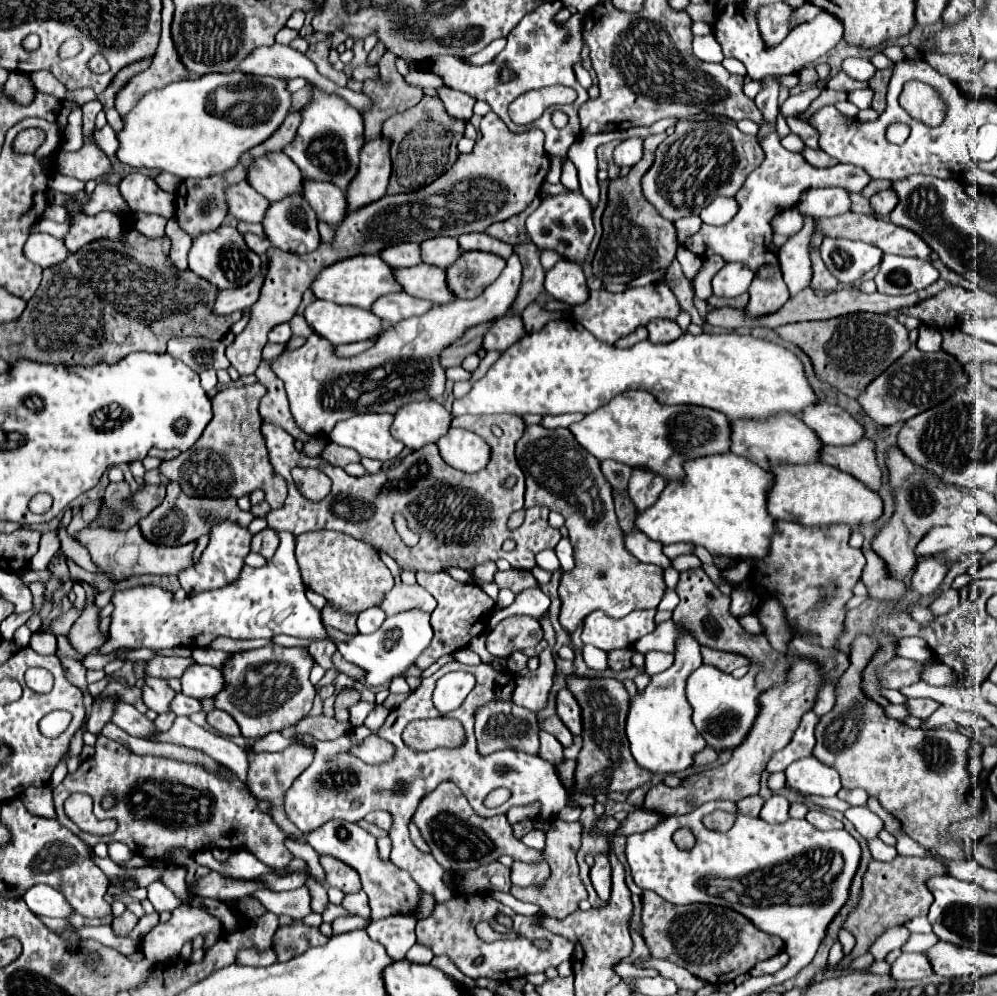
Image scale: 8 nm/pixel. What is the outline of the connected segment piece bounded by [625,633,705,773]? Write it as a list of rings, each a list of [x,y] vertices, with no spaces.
[[[689,635],[679,637],[675,663],[667,671],[653,675],[649,685],[629,699],[625,733],[635,761],[651,773],[677,773],[693,763],[693,755],[705,747],[705,739],[691,723],[691,707],[685,699],[687,677],[701,665],[701,646]]]

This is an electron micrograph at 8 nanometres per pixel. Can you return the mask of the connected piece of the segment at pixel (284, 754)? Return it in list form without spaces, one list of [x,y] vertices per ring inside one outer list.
[[[287,747],[279,753],[259,753],[259,755],[253,755],[251,749],[247,749],[247,755],[249,755],[249,779],[247,779],[247,787],[251,789],[253,795],[259,795],[259,799],[267,799],[269,803],[275,803],[275,811],[271,813],[271,819],[275,821],[275,825],[289,837],[289,835],[303,835],[287,817],[285,813],[285,807],[283,807],[283,797],[285,797],[285,791],[293,785],[293,781],[309,767],[311,759],[313,759],[313,751],[311,749],[305,749],[305,747]]]

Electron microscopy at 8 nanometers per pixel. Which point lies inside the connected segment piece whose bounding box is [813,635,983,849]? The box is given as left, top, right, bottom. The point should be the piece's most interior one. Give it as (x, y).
(921, 776)

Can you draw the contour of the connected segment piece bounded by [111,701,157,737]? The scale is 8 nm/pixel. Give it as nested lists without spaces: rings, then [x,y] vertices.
[[[123,701],[115,703],[113,709],[113,717],[111,721],[121,727],[125,733],[133,735],[133,737],[145,737],[145,735],[155,735],[155,725],[153,721],[149,721],[145,715],[141,715],[133,705],[127,705]]]

